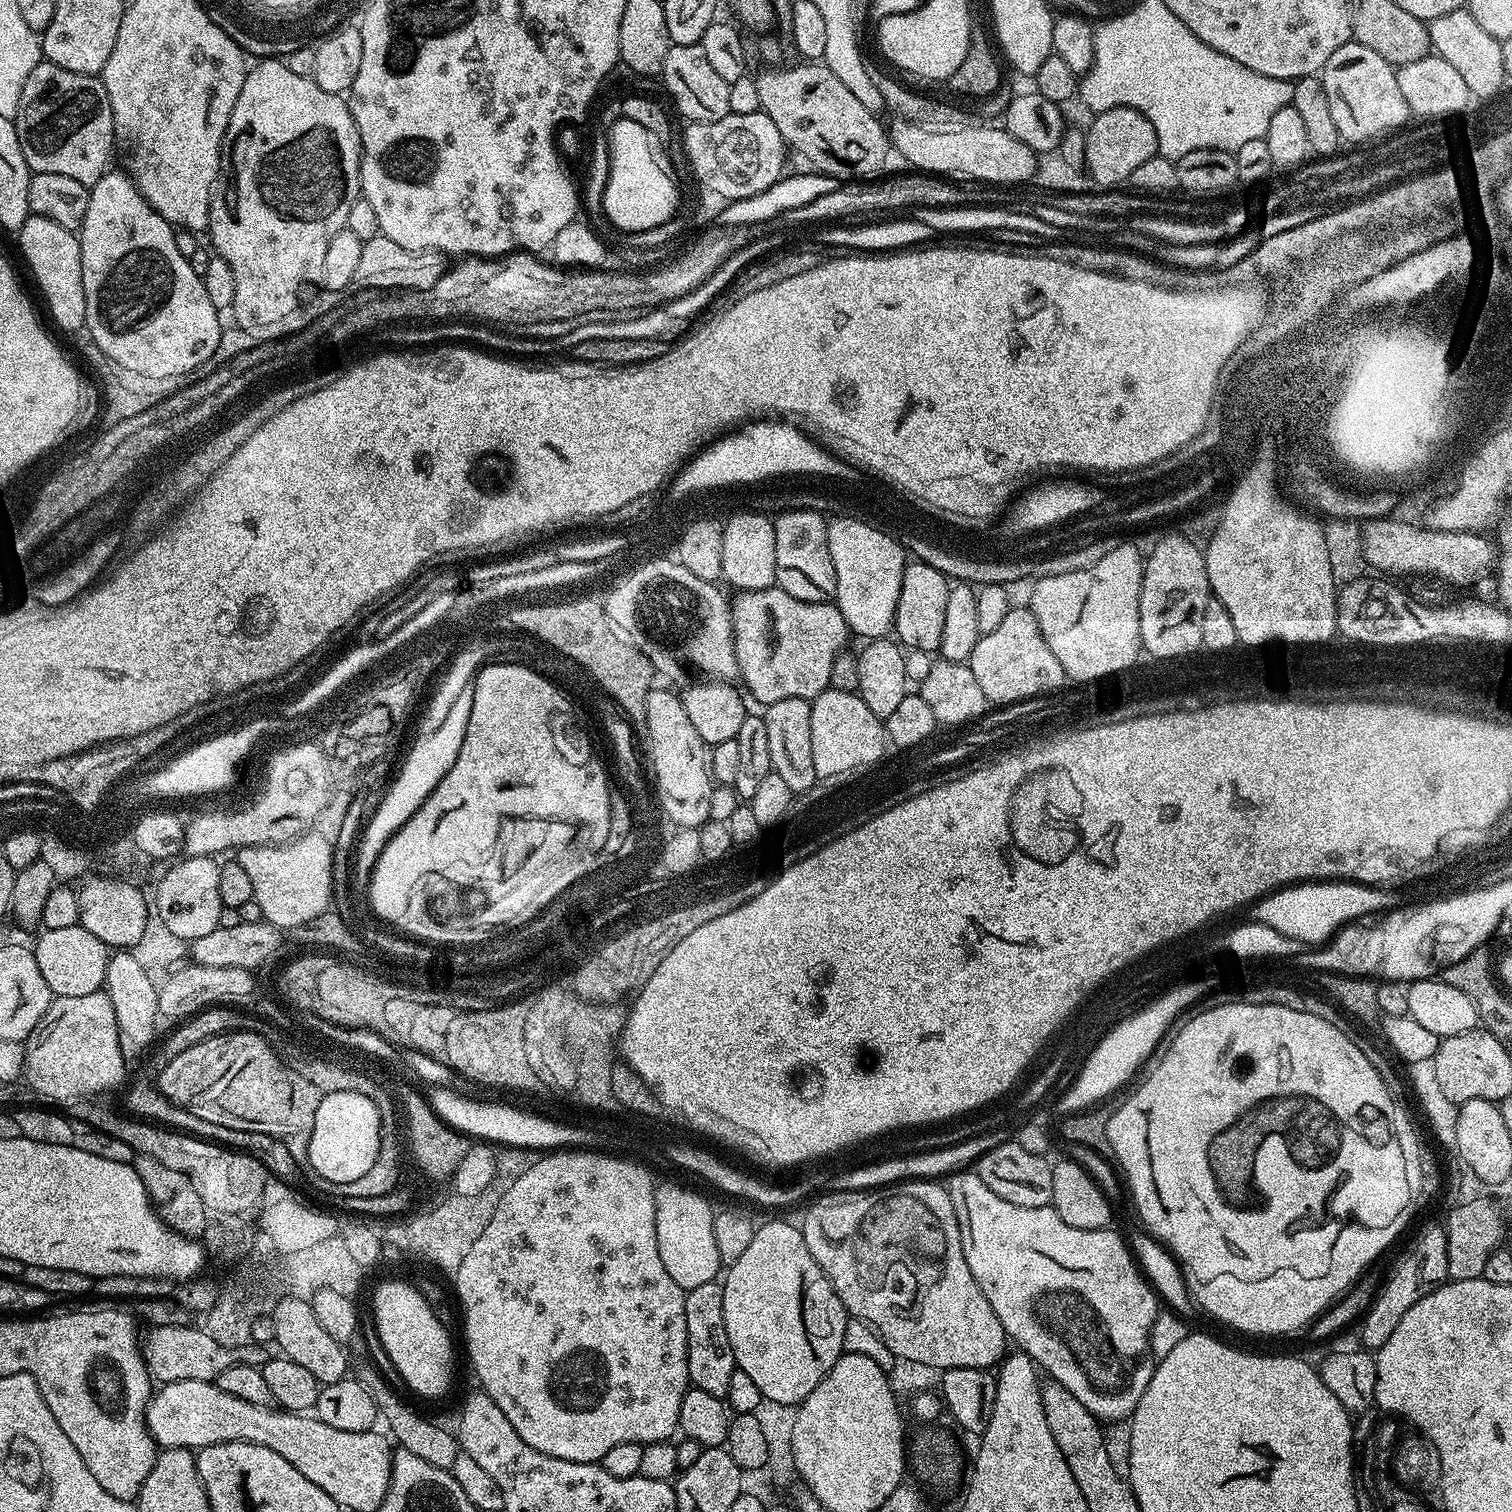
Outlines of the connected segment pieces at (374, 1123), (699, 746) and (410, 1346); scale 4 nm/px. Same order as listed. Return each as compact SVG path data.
M326 1092L314 1114L314 1130L308 1147L308 1163L330 1182L354 1182L374 1165L380 1146L380 1118L375 1103L366 1094Z
M653 687L646 698L646 732L644 742L651 761L654 764L655 798L661 804L661 808L667 816L667 822L675 825L676 828L697 828L702 827L710 819L710 794L714 787L712 769L710 767L710 746L694 730L690 718L686 714L686 706L679 695L676 696L668 688Z
M384 1280L372 1296L372 1316L376 1319L380 1344L397 1374L420 1396L442 1395L452 1384L452 1340L448 1337L449 1329L441 1324L437 1310L428 1305L427 1298L404 1280Z

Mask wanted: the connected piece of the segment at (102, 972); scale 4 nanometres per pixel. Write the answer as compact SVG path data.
M80 923L66 926L63 930L44 928L39 933L34 951L38 970L42 970L42 978L46 978L46 986L50 986L53 997L82 998L82 994L94 994L105 987L107 964L110 957L108 945L94 938L90 930Z

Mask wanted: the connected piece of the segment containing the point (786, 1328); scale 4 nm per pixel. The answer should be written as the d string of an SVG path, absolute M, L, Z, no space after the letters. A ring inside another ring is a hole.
M772 1220L757 1227L750 1246L734 1262L723 1277L724 1317L726 1334L730 1334L730 1350L734 1350L736 1367L758 1385L765 1401L799 1406L826 1378L830 1366L844 1352L844 1335L849 1322L848 1311L842 1306L834 1286L806 1250L803 1231L784 1220Z

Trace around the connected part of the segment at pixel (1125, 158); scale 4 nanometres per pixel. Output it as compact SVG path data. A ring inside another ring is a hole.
M1111 108L1105 112L1095 113L1091 117L1092 125L1086 128L1084 132L1084 142L1086 154L1084 155L1084 168L1100 186L1116 186L1121 182L1127 181L1130 174L1134 174L1134 170L1138 170L1138 166L1142 166L1142 162L1146 162L1151 156L1157 155L1156 147L1158 146L1158 138L1154 134L1154 126L1150 126L1150 122L1137 108Z

